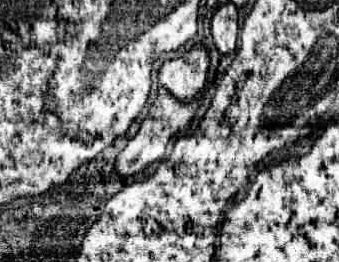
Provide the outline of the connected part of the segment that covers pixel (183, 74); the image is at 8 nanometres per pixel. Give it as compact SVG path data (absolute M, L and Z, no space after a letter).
M197 45L183 57L163 63L159 69L159 81L179 103L189 103L205 89L207 67L209 57L203 45Z

